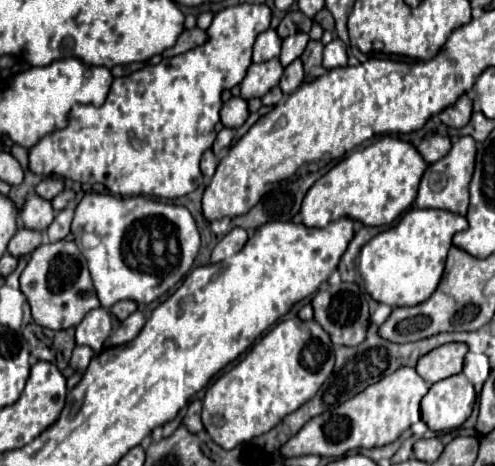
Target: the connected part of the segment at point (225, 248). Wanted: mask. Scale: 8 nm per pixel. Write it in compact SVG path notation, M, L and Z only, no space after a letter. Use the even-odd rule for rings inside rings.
M233 228L223 240L217 242L217 246L213 248L213 254L211 254L211 262L221 262L225 258L231 258L233 254L237 254L245 242L247 242L247 232L243 228Z

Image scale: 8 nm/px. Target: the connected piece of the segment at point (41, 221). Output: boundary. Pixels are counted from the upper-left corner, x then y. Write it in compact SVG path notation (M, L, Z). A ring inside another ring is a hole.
M31 194L25 202L25 206L21 208L21 220L23 220L23 226L29 228L29 230L47 230L49 224L53 222L55 218L55 210L51 208L51 202L49 200L43 200L41 196L37 194Z

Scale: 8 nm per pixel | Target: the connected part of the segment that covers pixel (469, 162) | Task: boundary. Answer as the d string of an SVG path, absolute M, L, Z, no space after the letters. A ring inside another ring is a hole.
M463 136L453 144L453 148L443 160L437 160L435 164L427 166L419 184L415 204L419 208L441 208L465 216L469 208L469 182L473 174L473 164L475 164L475 140L471 136Z

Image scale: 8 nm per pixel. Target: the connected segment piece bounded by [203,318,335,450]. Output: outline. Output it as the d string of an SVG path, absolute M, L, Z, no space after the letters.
M283 320L271 328L247 356L227 374L219 376L203 398L203 426L225 450L275 428L279 420L311 400L333 372L333 348L327 332L315 322Z

